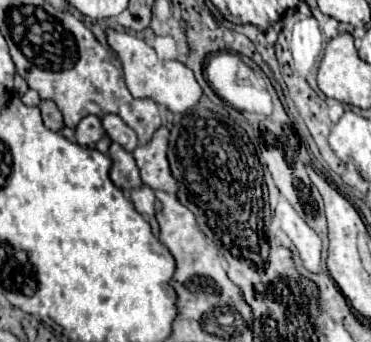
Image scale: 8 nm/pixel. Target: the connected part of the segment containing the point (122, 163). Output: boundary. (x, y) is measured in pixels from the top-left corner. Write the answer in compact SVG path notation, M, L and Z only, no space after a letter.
M111 144L109 148L109 158L113 160L113 168L111 168L111 180L123 188L123 190L133 190L137 186L141 186L141 178L139 178L139 170L137 164L133 160L133 156L123 150L119 144Z

